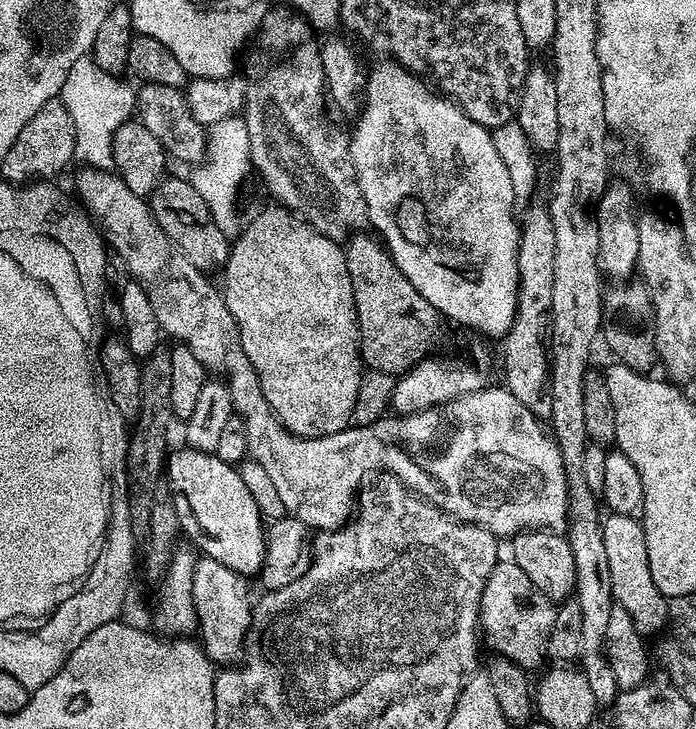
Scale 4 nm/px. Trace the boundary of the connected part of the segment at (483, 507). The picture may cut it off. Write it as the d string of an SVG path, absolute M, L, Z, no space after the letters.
M87 166L79 169L81 172L76 176L76 192L84 199L83 207L102 225L103 239L106 241L107 247L128 267L128 272L135 283L142 286L142 290L146 290L146 298L150 298L150 306L154 306L154 314L160 323L161 333L165 337L173 336L176 342L179 342L183 347L188 348L194 354L194 358L198 358L198 362L202 362L202 366L206 370L214 371L216 374L223 374L226 377L226 383L230 390L230 398L235 415L244 423L244 432L246 433L246 442L248 443L248 456L256 460L263 468L266 469L266 478L270 478L270 482L274 482L274 490L278 490L278 498L282 502L285 513L291 514L296 519L302 521L310 530L319 530L320 532L334 532L338 528L343 528L353 519L354 505L358 500L358 493L365 483L367 474L371 468L385 468L385 473L391 474L395 479L399 480L406 488L412 489L416 495L421 496L423 500L429 500L430 503L439 508L449 518L456 522L465 524L474 524L478 528L490 530L498 538L511 538L517 536L520 532L531 532L533 530L551 530L558 533L565 531L568 522L568 479L566 478L566 470L562 466L562 454L556 445L556 437L551 435L547 427L542 425L541 417L530 414L530 410L526 410L526 406L522 406L522 402L518 402L518 398L514 398L514 394L510 394L508 389L503 386L491 388L485 386L478 392L471 392L465 396L458 397L457 400L451 400L445 404L438 404L435 408L427 408L421 412L409 412L407 414L388 414L376 421L375 424L366 424L363 426L349 426L340 432L335 432L329 436L296 436L289 432L283 424L276 418L272 407L266 402L266 398L262 394L262 386L258 374L254 370L252 363L246 358L246 354L240 345L240 333L236 331L236 323L230 314L230 310L226 306L223 295L214 285L208 281L209 277L200 269L188 261L187 255L181 252L176 247L173 240L164 233L164 228L156 221L156 213L150 207L149 201L145 197L134 194L134 190L130 190L130 186L126 186L120 180L119 176L108 170L97 170Z

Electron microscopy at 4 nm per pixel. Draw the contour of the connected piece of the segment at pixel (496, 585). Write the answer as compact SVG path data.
M504 559L497 563L482 590L478 628L483 643L487 647L489 644L495 655L505 656L518 662L518 666L535 670L548 656L548 636L554 626L557 605L547 600L534 586L534 582L522 574L515 560Z

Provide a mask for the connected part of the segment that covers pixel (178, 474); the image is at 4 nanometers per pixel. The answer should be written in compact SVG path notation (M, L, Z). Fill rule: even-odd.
M180 446L167 457L166 479L174 498L180 532L188 535L207 559L222 562L222 566L242 577L255 577L264 566L266 521L254 498L250 498L250 490L246 490L239 471L211 452Z

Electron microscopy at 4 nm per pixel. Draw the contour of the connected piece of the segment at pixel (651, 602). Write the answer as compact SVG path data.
M608 514L602 520L602 538L606 542L606 558L610 562L610 590L612 599L634 622L634 630L645 638L655 637L665 629L668 621L669 597L654 586L650 574L650 554L646 554L644 526L640 520L631 520L622 514Z

